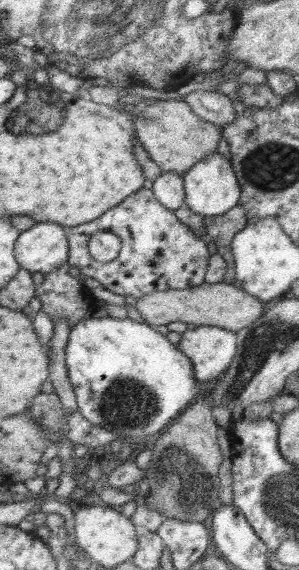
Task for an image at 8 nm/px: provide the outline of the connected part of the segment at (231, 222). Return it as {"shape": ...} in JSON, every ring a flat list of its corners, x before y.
{"shape":[[239,204,227,210,227,214,219,217,203,217,205,233,217,246,217,252,223,257,227,272,223,283,235,284,235,262,232,253,232,240,237,232,244,230,248,224,246,210]]}

